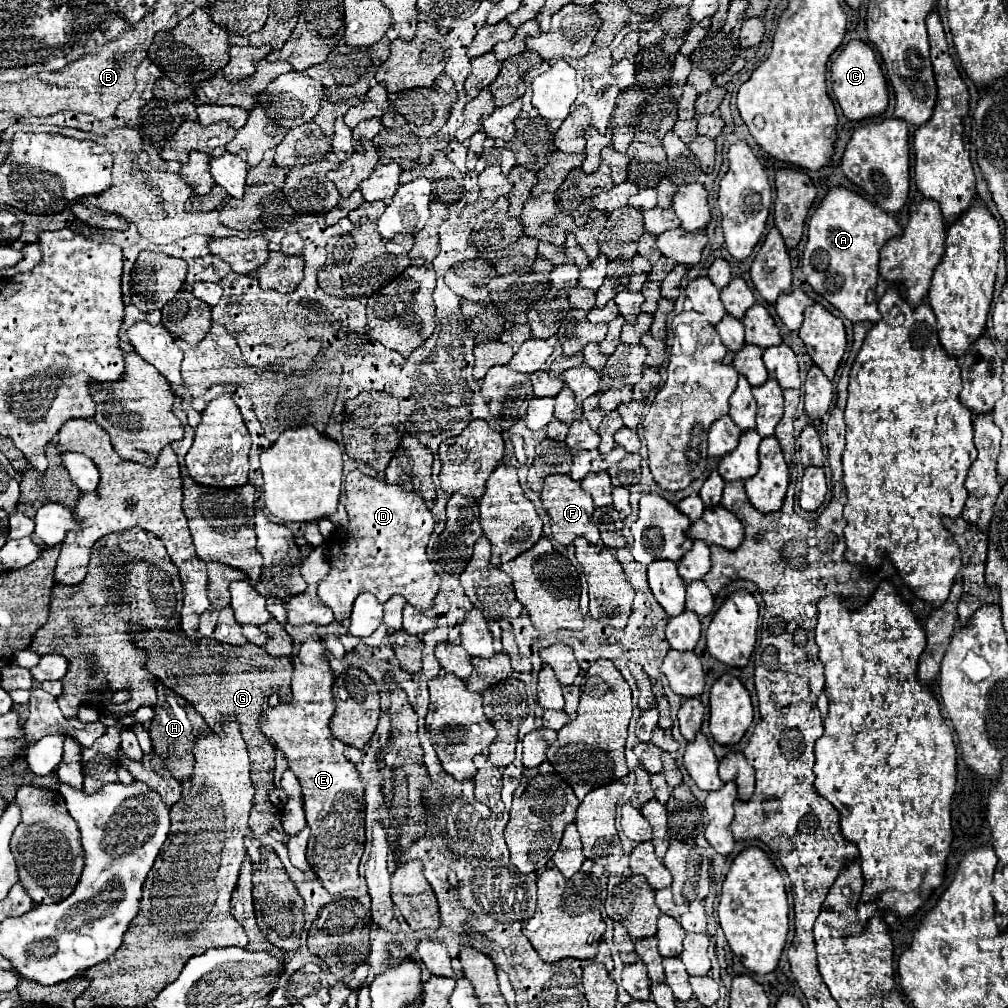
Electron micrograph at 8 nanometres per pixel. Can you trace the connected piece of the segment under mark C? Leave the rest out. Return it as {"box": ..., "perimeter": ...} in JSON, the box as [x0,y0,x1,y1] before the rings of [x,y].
{"box":[831,39,889,121],"perimeter":[[[853,39],[849,41],[843,51],[837,55],[837,59],[831,65],[831,83],[833,83],[833,95],[839,101],[843,113],[847,119],[861,121],[865,117],[879,115],[887,109],[889,103],[889,93],[887,93],[887,81],[881,71],[881,65],[877,63],[877,57],[873,49],[859,41]]]}

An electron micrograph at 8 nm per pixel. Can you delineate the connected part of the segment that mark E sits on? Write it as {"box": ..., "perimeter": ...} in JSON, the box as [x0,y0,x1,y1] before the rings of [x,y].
{"box":[259,639,365,895],"perimeter":[[[307,639],[293,659],[293,667],[293,701],[267,707],[267,717],[259,719],[259,727],[287,755],[289,765],[303,787],[305,815],[307,825],[311,827],[307,861],[323,887],[331,895],[337,895],[359,887],[357,865],[365,845],[363,783],[355,765],[343,755],[345,745],[335,739],[329,729],[335,711],[331,693],[335,677],[323,645],[315,639]]]}

